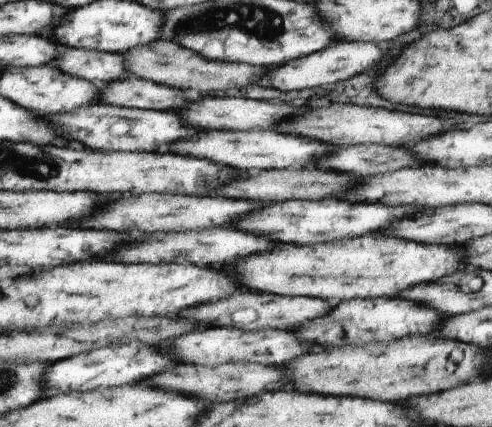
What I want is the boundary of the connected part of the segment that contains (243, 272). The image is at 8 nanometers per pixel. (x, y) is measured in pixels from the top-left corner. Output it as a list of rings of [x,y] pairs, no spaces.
[[[366,235],[366,237],[360,237],[360,239],[342,239],[342,241],[334,241],[334,243],[322,243],[322,245],[304,245],[304,247],[296,247],[296,245],[282,245],[282,247],[276,247],[272,251],[264,251],[260,255],[250,255],[250,259],[244,259],[240,263],[236,263],[234,267],[230,265],[228,271],[234,271],[238,275],[238,279],[244,283],[244,287],[248,289],[254,289],[254,293],[276,293],[276,295],[304,295],[304,297],[320,297],[320,299],[354,299],[354,297],[388,297],[388,295],[396,295],[398,291],[406,289],[406,287],[414,287],[418,283],[434,283],[436,279],[444,277],[444,275],[450,275],[454,273],[456,269],[462,265],[462,253],[460,249],[456,249],[454,245],[424,245],[424,243],[414,243],[414,241],[404,241],[404,239],[392,239],[392,237],[372,237],[372,235]]]

